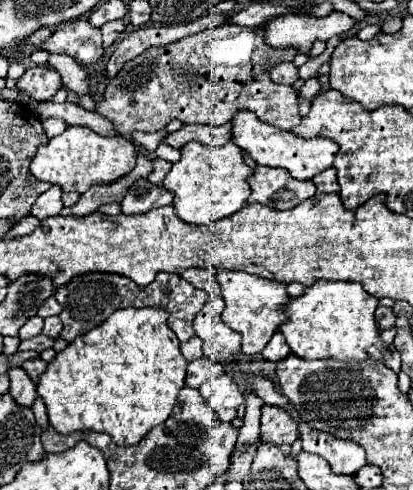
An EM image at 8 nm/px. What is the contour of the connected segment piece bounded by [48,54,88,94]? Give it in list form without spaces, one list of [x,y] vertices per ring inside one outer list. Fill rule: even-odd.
[[[54,54],[54,56],[48,58],[48,64],[62,76],[64,86],[74,90],[76,94],[88,92],[86,72],[82,70],[82,66],[76,60],[72,60],[70,56],[64,56],[64,54]]]

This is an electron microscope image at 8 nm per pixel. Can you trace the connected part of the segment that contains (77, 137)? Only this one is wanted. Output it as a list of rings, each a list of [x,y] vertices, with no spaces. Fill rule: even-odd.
[[[68,126],[60,136],[54,136],[48,140],[48,144],[42,144],[36,152],[36,156],[30,162],[30,172],[34,178],[58,184],[64,192],[86,192],[92,184],[108,184],[112,180],[118,180],[126,172],[132,170],[132,164],[136,162],[136,152],[130,140],[122,136],[100,136],[88,126]]]

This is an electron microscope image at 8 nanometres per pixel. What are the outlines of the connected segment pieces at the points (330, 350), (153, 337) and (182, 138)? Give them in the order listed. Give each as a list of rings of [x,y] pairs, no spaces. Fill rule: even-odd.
[[[318,280],[304,290],[302,296],[290,298],[282,306],[286,322],[280,324],[280,332],[286,336],[290,350],[306,360],[338,358],[338,360],[382,360],[388,350],[384,348],[380,334],[376,332],[374,310],[378,300],[364,292],[356,282],[326,282]]]
[[[124,308],[124,310],[116,310],[112,316],[108,316],[100,326],[92,328],[90,332],[78,336],[74,342],[70,342],[62,352],[56,354],[56,358],[48,364],[46,372],[40,374],[38,378],[38,384],[36,384],[36,392],[44,398],[44,404],[46,404],[46,410],[48,410],[48,420],[50,424],[54,426],[54,430],[58,430],[60,434],[70,434],[70,432],[76,432],[76,430],[94,430],[94,432],[106,432],[112,436],[112,440],[120,446],[132,446],[132,444],[138,444],[140,438],[144,438],[144,434],[148,430],[152,430],[156,424],[162,424],[174,404],[176,404],[176,396],[180,392],[180,388],[184,386],[184,378],[186,378],[186,360],[184,356],[180,354],[180,342],[178,338],[174,336],[174,332],[168,328],[166,324],[168,320],[168,314],[164,310],[158,310],[158,308]]]
[[[190,124],[190,126],[182,126],[178,132],[166,134],[162,142],[172,146],[172,148],[182,148],[190,140],[200,140],[200,142],[210,144],[210,146],[220,146],[220,144],[230,142],[230,134],[232,134],[230,124],[222,124],[222,126]]]

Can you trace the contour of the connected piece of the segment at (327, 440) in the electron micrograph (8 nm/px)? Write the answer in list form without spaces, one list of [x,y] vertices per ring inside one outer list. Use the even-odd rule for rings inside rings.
[[[308,424],[300,426],[300,438],[302,438],[302,448],[306,452],[318,454],[324,460],[328,460],[328,464],[336,474],[354,474],[368,464],[364,448],[356,442],[314,430]]]

